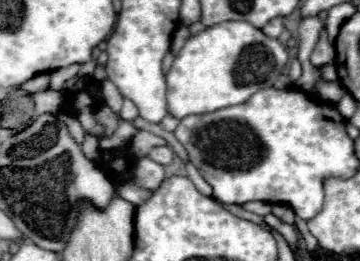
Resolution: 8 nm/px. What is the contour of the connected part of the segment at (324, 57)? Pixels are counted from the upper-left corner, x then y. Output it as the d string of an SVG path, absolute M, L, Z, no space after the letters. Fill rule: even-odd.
M322 30L320 40L318 40L318 44L310 56L310 62L314 66L324 66L324 64L330 64L332 60L334 60L334 46L328 42L328 32Z

